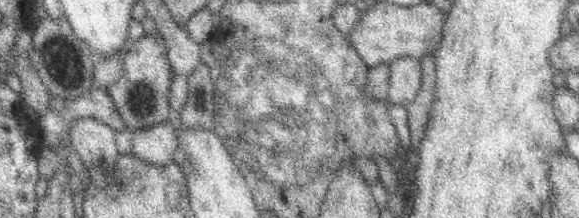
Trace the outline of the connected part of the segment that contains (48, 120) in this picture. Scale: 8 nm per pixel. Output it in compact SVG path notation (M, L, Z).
M91 87L76 97L65 97L51 92L49 96L47 110L37 122L43 147L56 146L58 136L66 134L75 117L99 121L113 131L126 130L103 88Z

